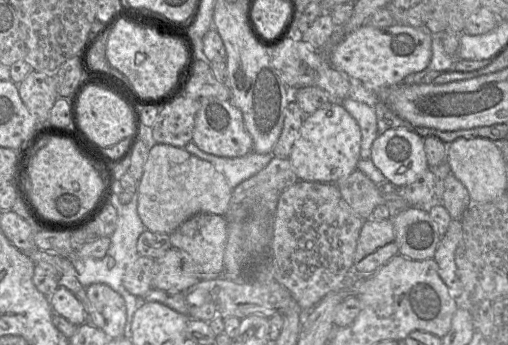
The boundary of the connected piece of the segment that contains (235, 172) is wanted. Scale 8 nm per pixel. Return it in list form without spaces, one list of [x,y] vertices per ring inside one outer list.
[[[193,141],[187,143],[184,149],[192,155],[210,162],[223,173],[232,189],[264,169],[274,157],[272,151],[270,153],[251,151],[240,157],[219,157],[201,151]]]

